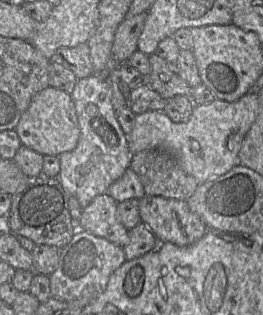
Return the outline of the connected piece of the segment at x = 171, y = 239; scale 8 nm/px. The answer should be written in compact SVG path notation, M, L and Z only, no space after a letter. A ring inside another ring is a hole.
M145 195L139 200L139 213L141 222L154 233L159 243L191 246L209 230L185 200Z

